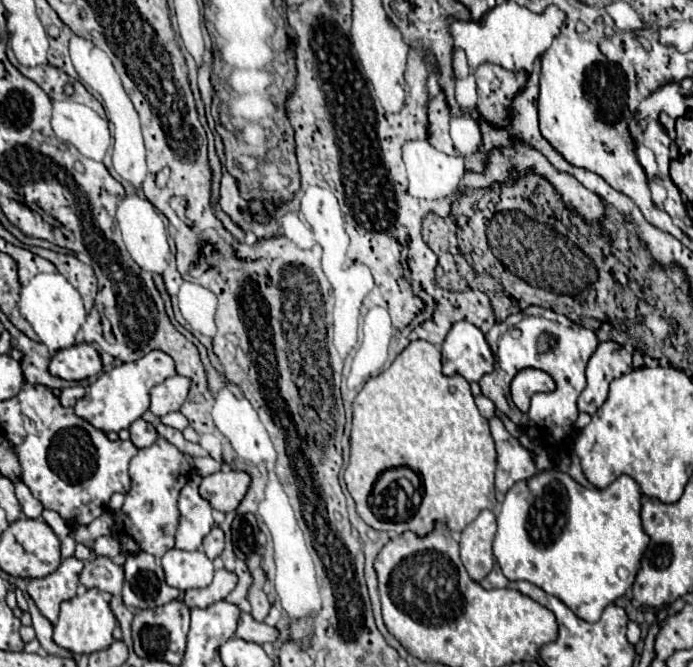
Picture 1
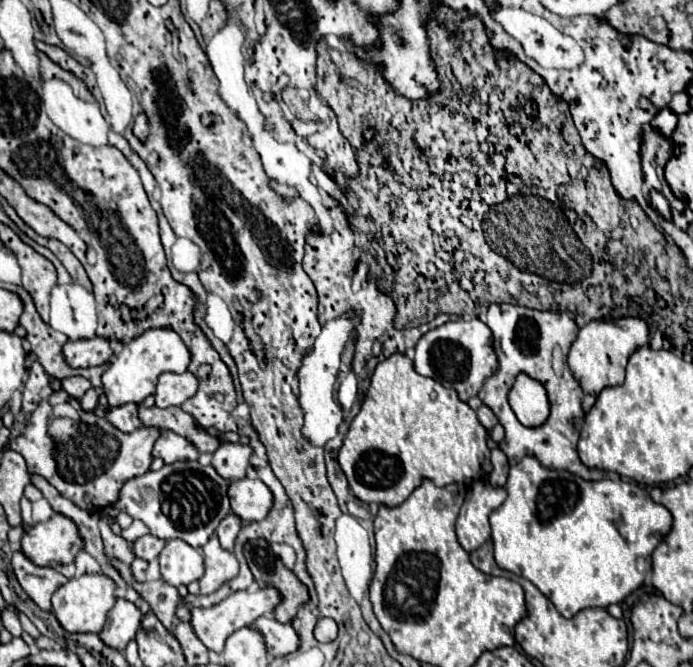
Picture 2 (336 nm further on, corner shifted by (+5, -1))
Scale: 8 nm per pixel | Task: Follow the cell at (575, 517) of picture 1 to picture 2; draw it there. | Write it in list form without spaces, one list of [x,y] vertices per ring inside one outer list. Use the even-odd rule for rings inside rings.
[[[525,457],[517,467],[511,467],[505,491],[505,503],[489,515],[495,561],[501,569],[529,579],[567,619],[583,609],[609,607],[633,593],[645,579],[645,575],[635,569],[637,557],[649,559],[651,551],[671,529],[669,511],[653,503],[649,493],[635,481],[585,481],[569,471],[541,467],[533,457]]]

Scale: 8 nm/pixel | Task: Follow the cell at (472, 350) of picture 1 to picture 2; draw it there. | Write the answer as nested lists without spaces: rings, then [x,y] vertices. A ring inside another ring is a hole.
[[[479,319],[447,321],[441,327],[427,331],[415,347],[417,373],[439,381],[443,387],[451,387],[463,401],[477,395],[483,381],[497,369],[497,357],[491,347],[491,331]]]

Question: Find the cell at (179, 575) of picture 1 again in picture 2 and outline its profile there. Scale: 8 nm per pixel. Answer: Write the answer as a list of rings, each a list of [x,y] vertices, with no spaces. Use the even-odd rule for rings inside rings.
[[[173,539],[163,547],[159,563],[163,579],[173,587],[189,585],[191,581],[199,581],[203,575],[201,553],[181,539]]]

